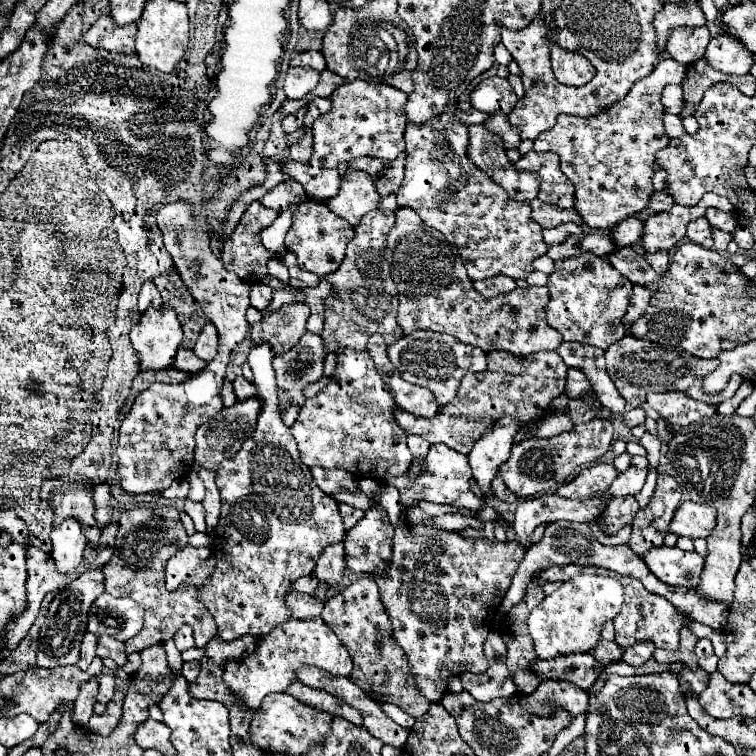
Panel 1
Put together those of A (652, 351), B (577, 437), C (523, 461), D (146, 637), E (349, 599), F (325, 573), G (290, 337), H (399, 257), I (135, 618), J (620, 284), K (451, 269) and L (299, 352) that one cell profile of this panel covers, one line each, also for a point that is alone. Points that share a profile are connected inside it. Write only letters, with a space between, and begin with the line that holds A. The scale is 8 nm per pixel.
A
B C
D
E
F
G
H K
I
J
L

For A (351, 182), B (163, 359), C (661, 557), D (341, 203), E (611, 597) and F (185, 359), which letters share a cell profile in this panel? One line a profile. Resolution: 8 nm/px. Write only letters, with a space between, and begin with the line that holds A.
A D
B
C
E
F

